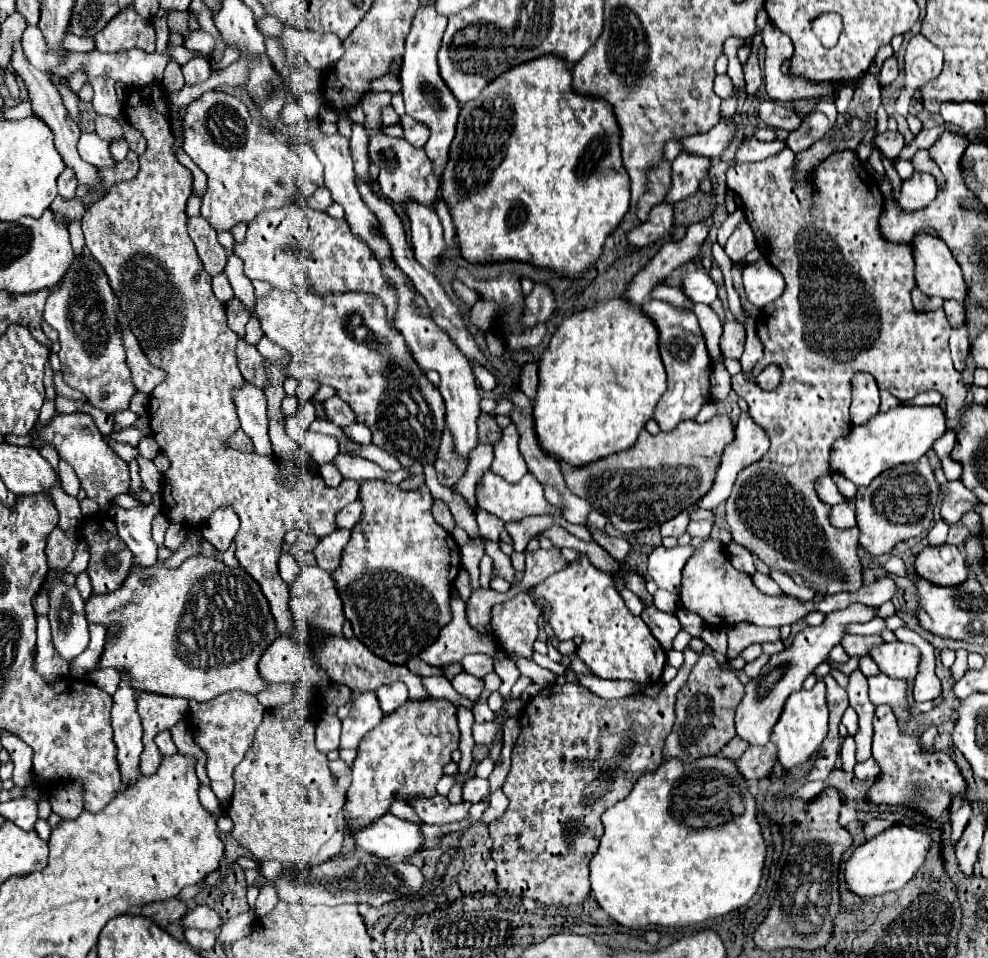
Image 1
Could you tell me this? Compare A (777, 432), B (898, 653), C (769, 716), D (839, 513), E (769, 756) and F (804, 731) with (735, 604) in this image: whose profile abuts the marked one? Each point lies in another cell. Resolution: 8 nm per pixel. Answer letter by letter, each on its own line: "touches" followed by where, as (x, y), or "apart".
A: touches (844, 591)
B: apart
C: touches (850, 604)
D: apart
E: apart
F: apart

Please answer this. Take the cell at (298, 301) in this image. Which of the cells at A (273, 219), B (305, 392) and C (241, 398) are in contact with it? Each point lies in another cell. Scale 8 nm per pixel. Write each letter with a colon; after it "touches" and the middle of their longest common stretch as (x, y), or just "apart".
A: touches (348, 292)
B: touches (311, 380)
C: apart

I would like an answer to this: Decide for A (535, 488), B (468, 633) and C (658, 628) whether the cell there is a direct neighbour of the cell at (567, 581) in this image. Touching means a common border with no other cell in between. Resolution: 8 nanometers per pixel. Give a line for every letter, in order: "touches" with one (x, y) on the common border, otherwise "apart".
A: apart
B: apart
C: touches (652, 633)

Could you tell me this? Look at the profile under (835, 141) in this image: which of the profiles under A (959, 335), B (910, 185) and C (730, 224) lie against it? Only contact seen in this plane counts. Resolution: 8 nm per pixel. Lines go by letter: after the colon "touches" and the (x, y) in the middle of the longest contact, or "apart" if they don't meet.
A: apart
B: apart
C: apart

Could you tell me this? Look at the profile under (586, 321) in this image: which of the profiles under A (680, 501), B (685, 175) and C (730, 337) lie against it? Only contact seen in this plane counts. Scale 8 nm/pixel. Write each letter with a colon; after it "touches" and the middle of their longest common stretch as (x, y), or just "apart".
A: touches (601, 457)
B: apart
C: apart

